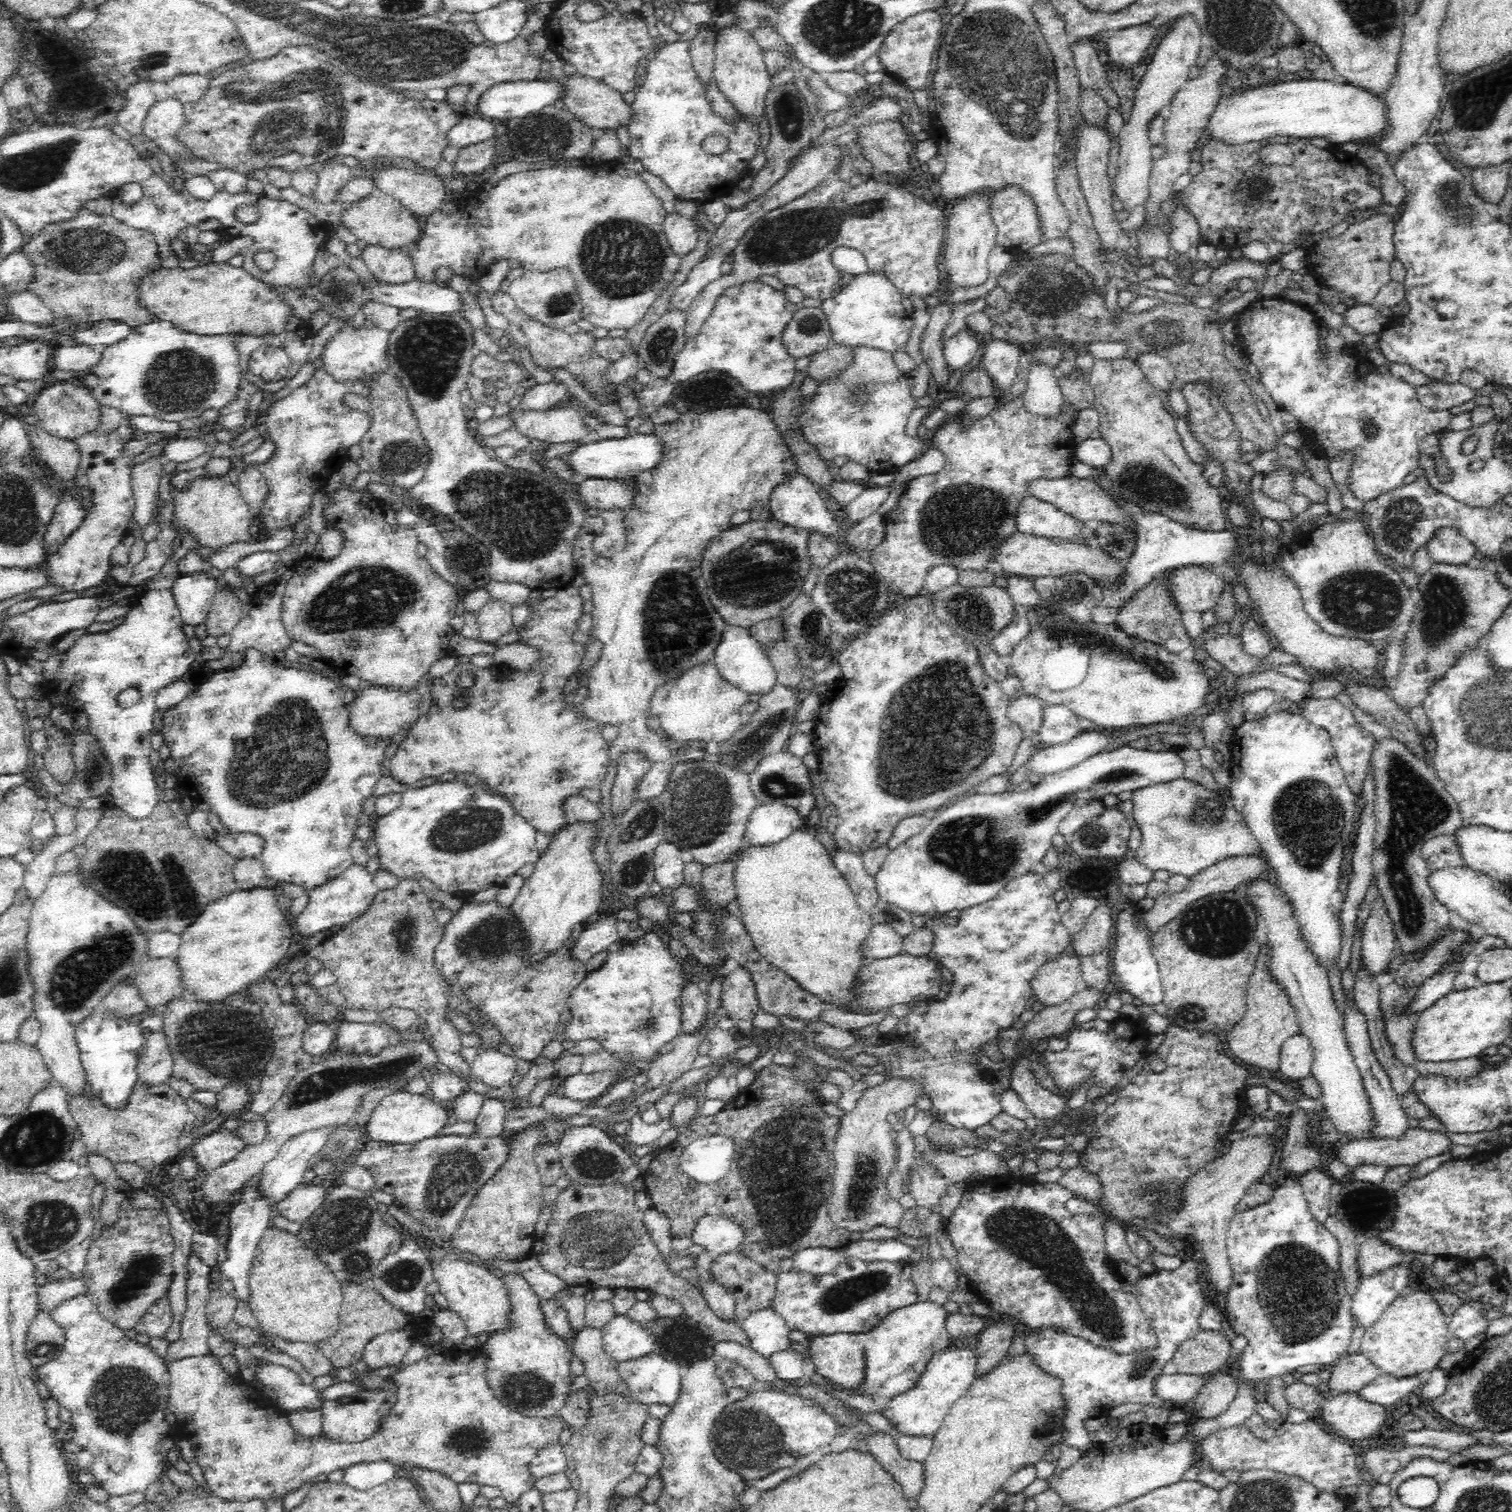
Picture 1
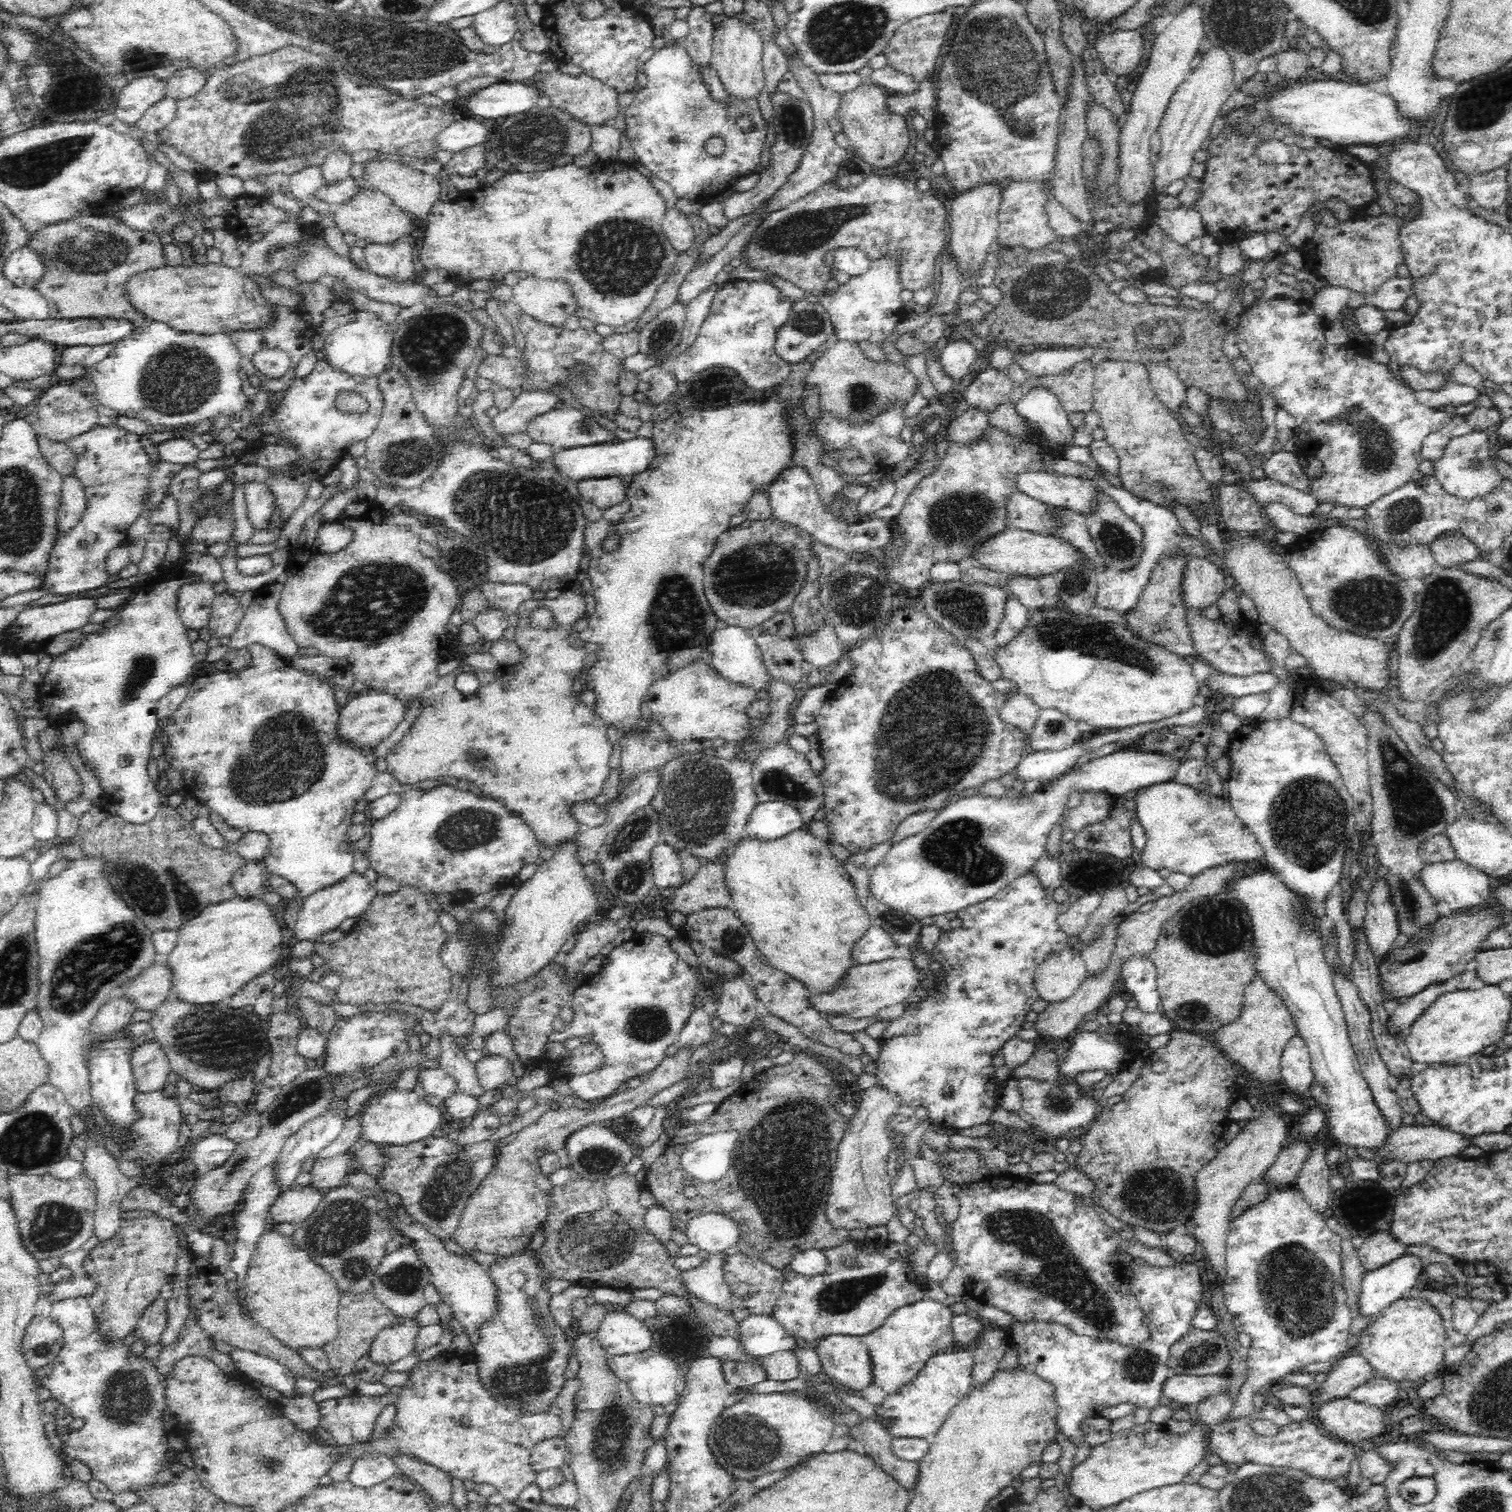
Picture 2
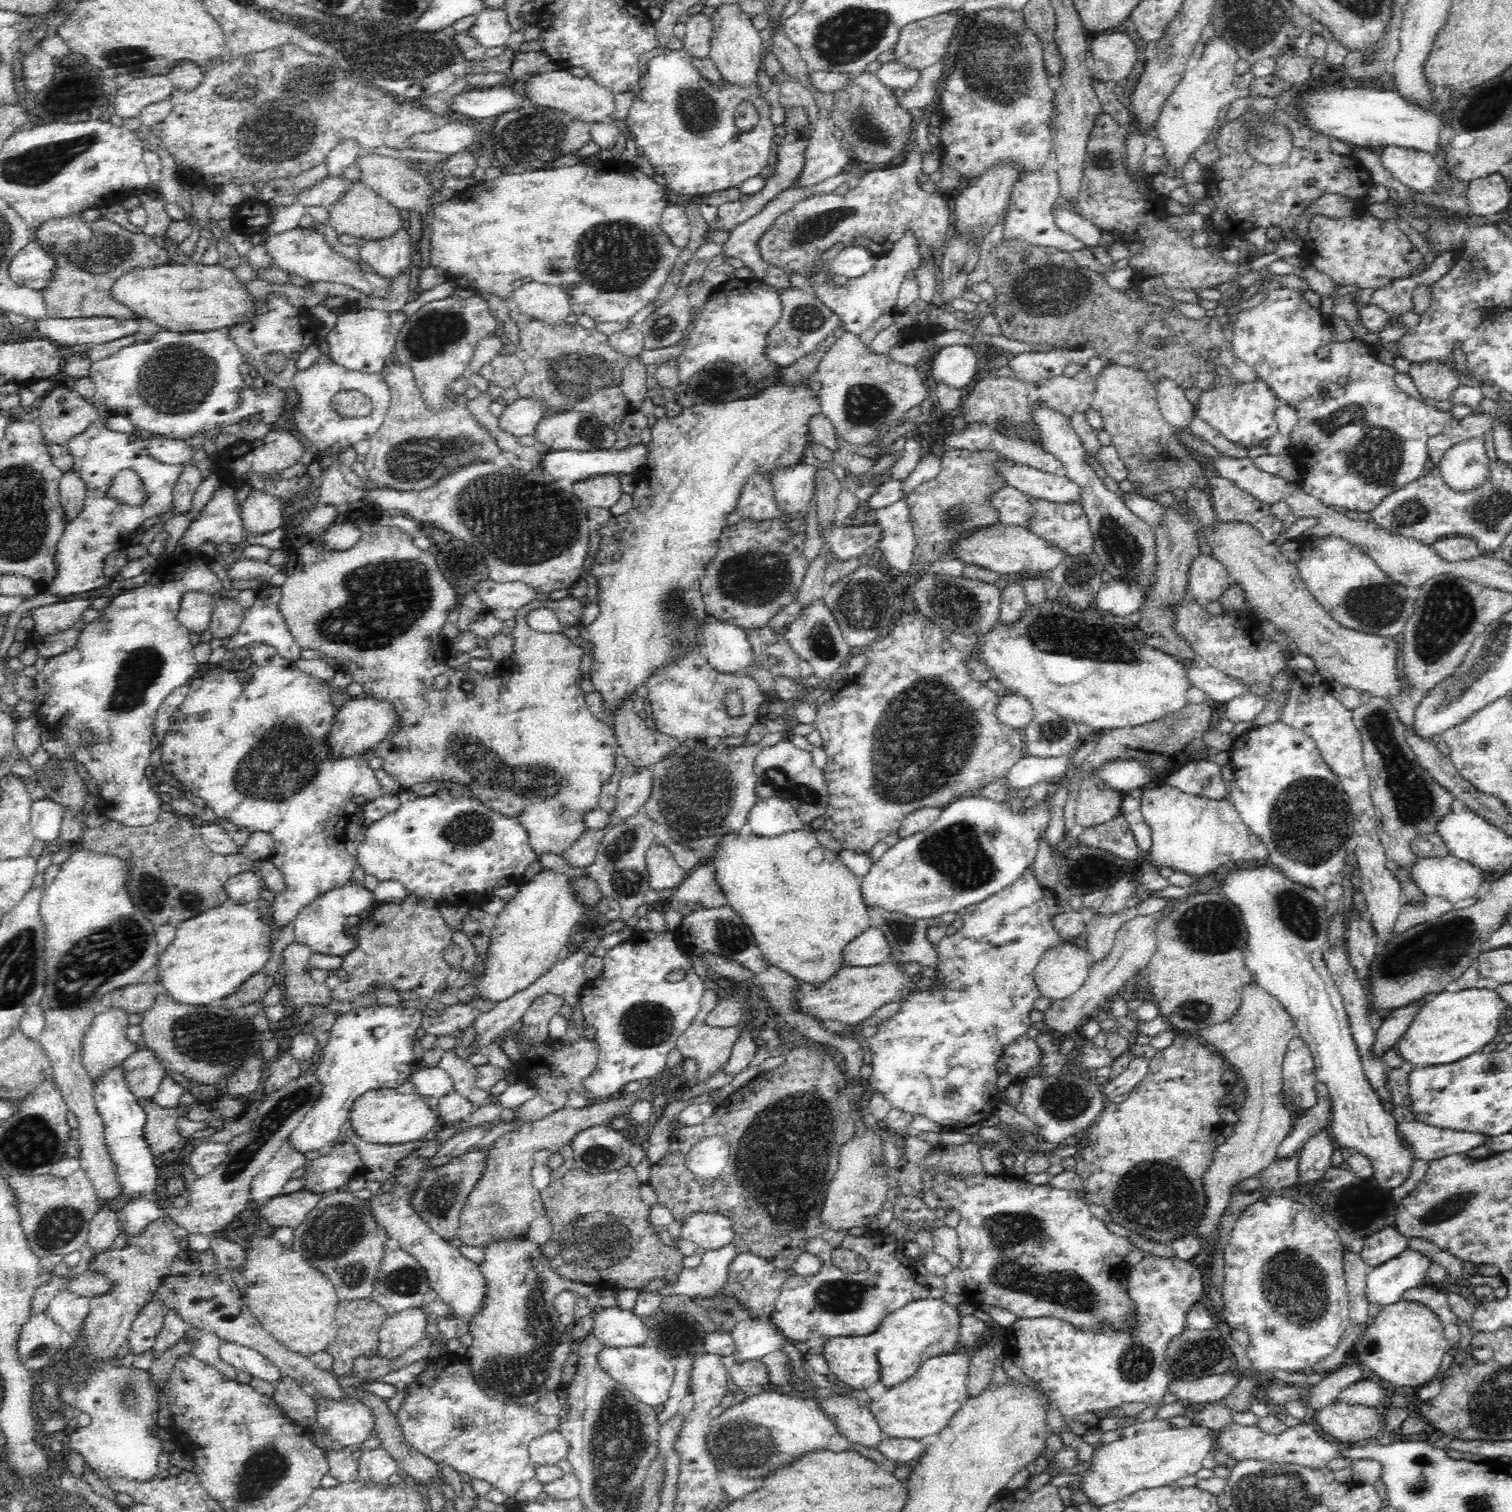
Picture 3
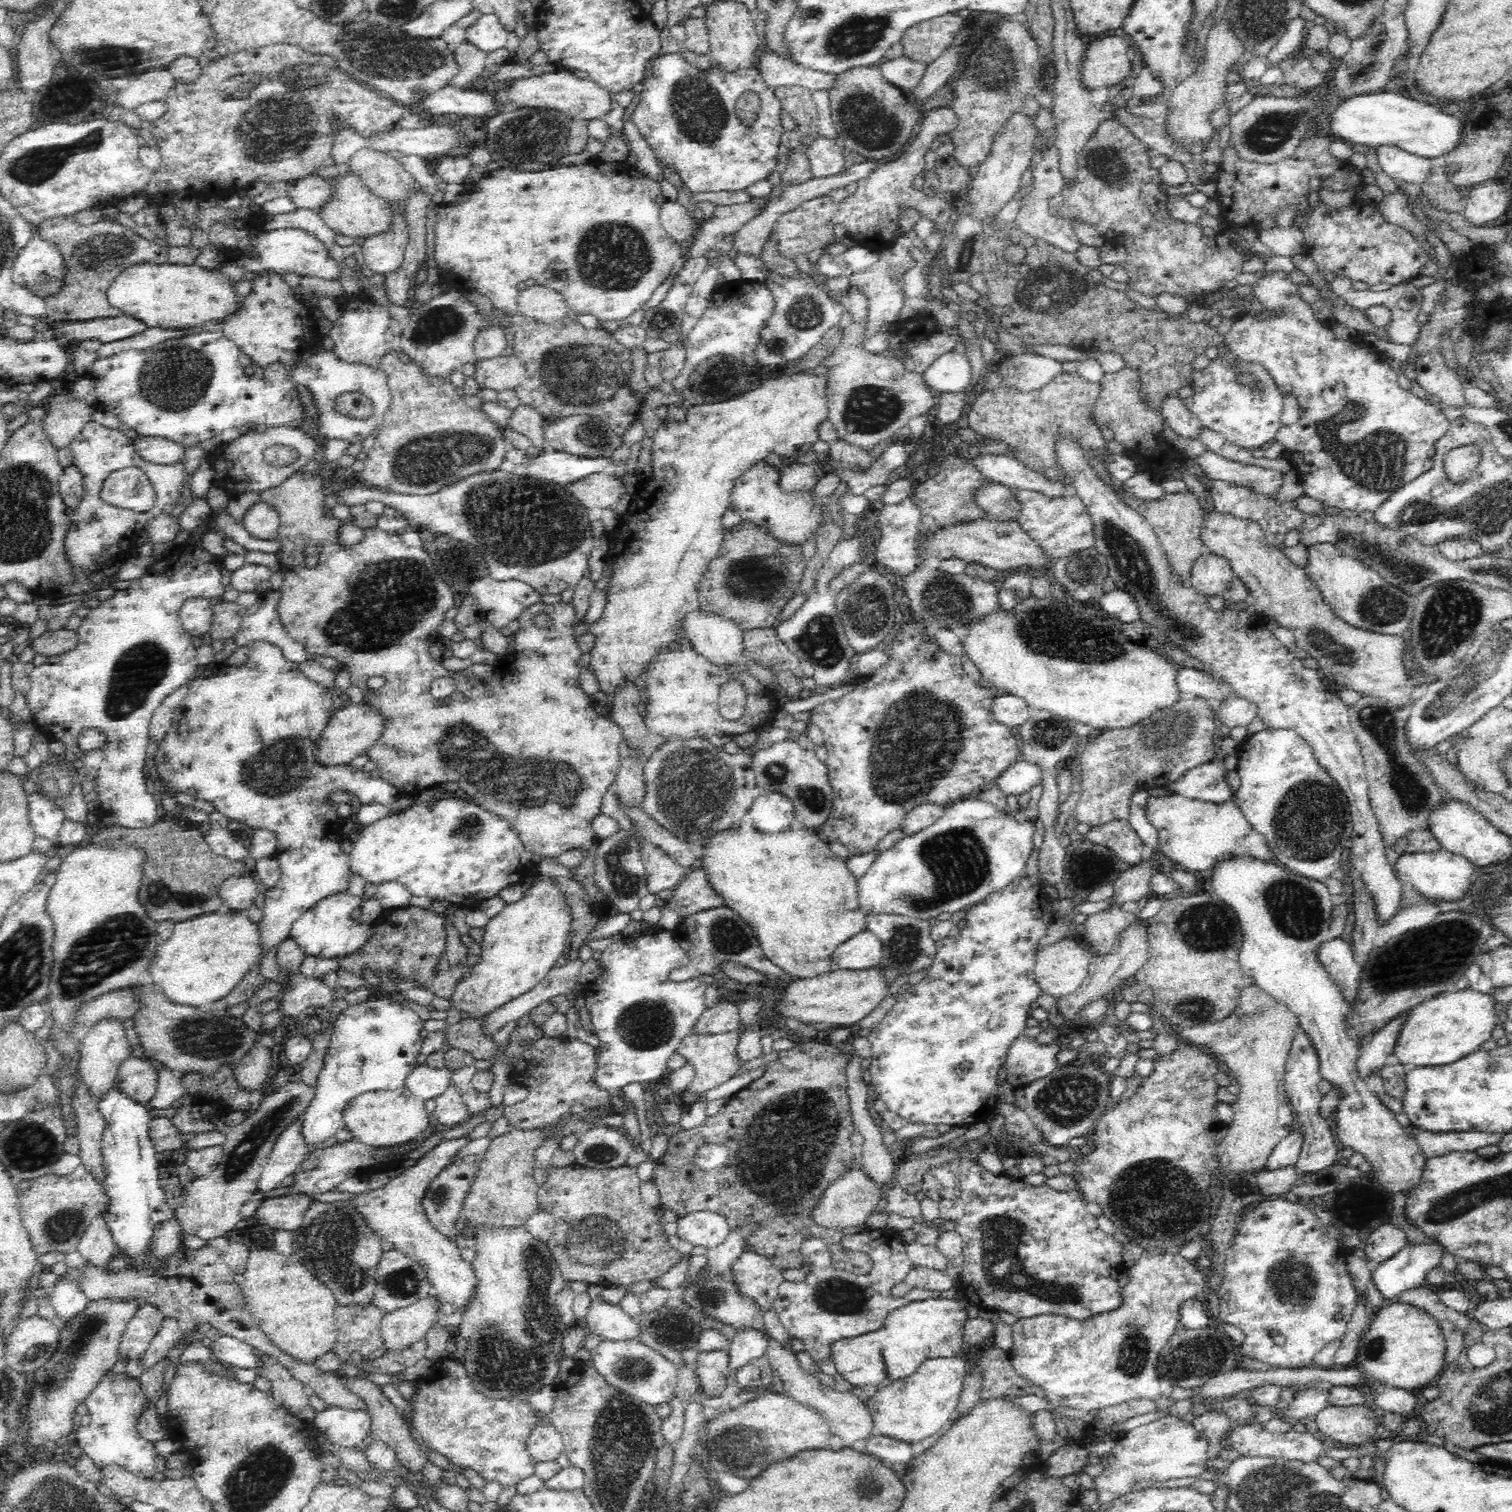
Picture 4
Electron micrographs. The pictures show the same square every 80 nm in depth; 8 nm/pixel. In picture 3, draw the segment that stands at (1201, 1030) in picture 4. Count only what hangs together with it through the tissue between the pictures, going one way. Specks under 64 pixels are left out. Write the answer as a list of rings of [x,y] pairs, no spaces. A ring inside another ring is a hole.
[[[1258,984],[1244,988],[1242,1004],[1230,1020],[1194,1030],[1195,1040],[1200,1045],[1211,1048],[1229,1063],[1239,1080],[1244,1080],[1246,1084],[1244,1102],[1240,1104],[1234,1130],[1226,1136],[1226,1142],[1216,1148],[1213,1164],[1204,1176],[1208,1207],[1194,1234],[1206,1236],[1210,1244],[1215,1239],[1213,1230],[1229,1201],[1230,1189],[1234,1189],[1243,1178],[1258,1176],[1259,1171],[1274,1163],[1280,1142],[1292,1130],[1292,1112],[1284,1108],[1284,1093],[1280,1092],[1283,1092],[1283,1063],[1289,1043],[1299,1035],[1295,1021],[1282,1007],[1282,1003]]]

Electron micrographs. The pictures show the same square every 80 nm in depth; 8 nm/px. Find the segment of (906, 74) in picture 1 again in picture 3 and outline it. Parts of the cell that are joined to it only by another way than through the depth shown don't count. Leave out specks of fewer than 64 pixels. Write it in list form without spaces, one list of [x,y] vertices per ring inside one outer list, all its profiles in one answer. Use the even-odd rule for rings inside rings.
[[[955,12],[944,13],[904,26],[894,48],[895,60],[920,71],[940,62],[948,52],[959,18]]]

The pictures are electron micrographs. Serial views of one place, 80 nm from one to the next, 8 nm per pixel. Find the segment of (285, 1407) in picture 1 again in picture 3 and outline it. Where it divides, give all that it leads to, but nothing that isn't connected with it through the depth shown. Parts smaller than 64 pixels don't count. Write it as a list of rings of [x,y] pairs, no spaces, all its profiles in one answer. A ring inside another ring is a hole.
[[[220,1340],[219,1355],[223,1362],[231,1364],[237,1370],[243,1370],[252,1377],[275,1384],[282,1372],[263,1354],[240,1343]]]

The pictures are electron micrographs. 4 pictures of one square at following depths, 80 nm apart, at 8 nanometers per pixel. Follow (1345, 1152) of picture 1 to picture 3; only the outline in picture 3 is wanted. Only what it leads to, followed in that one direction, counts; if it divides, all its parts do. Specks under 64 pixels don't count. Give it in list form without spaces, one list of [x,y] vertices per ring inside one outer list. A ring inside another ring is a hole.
[[[1400,1120],[1398,1124],[1398,1133],[1411,1144],[1417,1152],[1417,1159],[1430,1162],[1435,1159],[1443,1158],[1450,1154],[1467,1154],[1478,1146],[1485,1146],[1488,1140],[1487,1134],[1473,1132],[1456,1132],[1455,1130],[1442,1130],[1433,1128],[1427,1124],[1416,1121]]]

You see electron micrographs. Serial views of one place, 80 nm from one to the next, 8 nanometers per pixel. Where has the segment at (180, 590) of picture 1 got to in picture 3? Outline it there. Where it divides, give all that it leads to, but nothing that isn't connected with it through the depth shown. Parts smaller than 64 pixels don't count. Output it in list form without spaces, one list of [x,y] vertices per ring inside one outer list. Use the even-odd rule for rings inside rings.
[[[187,593],[181,601],[178,620],[192,634],[200,634],[209,626],[213,616],[215,597],[202,593]]]

